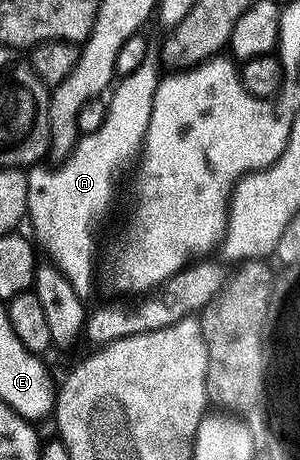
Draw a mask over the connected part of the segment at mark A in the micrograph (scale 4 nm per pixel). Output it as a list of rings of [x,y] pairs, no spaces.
[[[147,61],[142,67],[135,69],[135,73],[124,76],[112,88],[107,99],[109,108],[103,125],[99,125],[95,133],[81,135],[71,154],[53,165],[57,167],[34,165],[27,171],[27,223],[33,226],[32,234],[40,250],[49,254],[46,256],[51,257],[52,262],[65,274],[67,281],[71,281],[75,293],[79,293],[79,297],[84,300],[90,298],[93,278],[97,275],[97,230],[113,207],[113,198],[117,195],[117,182],[120,181],[121,174],[136,164],[141,153],[141,144],[145,141],[145,130],[151,121],[153,98],[159,82],[158,68],[154,67],[152,62]]]

